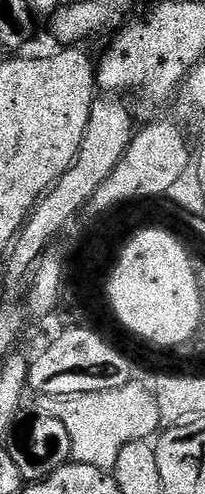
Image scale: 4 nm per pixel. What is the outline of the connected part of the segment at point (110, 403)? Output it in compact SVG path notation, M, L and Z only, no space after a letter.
M134 380L123 388L107 392L48 399L48 413L63 420L67 433L71 435L72 461L112 472L115 460L119 460L119 452L123 452L127 444L152 439L162 429L157 398L148 385L140 386L139 382Z

